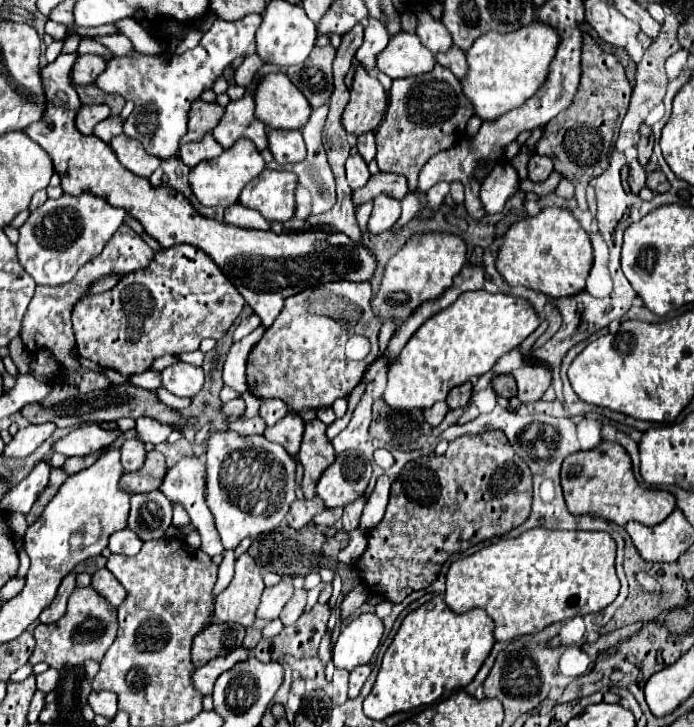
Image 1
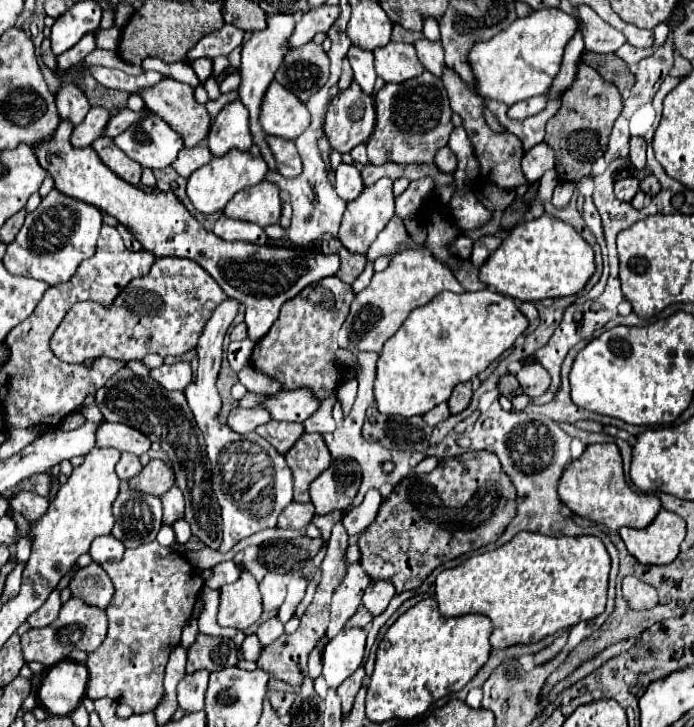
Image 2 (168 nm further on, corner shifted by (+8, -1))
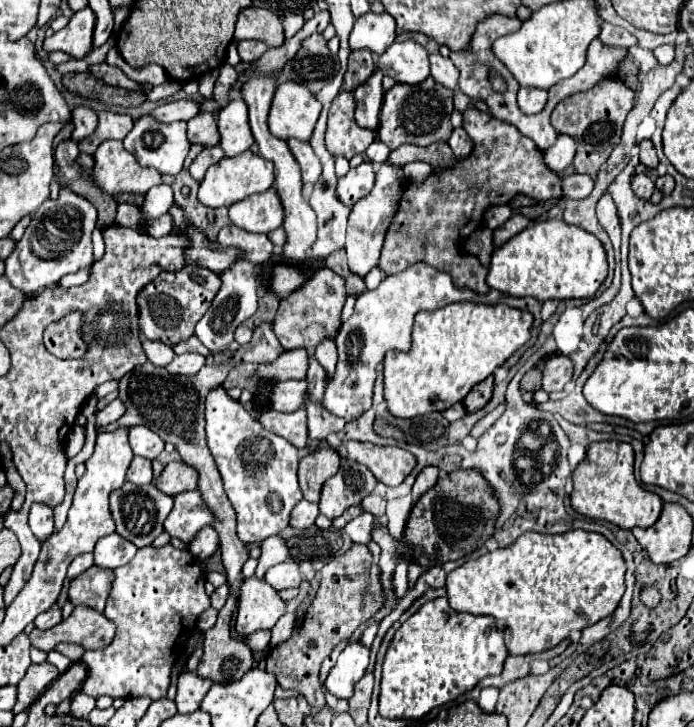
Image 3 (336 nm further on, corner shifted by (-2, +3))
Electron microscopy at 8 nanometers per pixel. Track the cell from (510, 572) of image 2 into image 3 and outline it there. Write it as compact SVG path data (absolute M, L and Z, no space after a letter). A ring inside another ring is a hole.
M574 529L558 535L526 531L506 549L470 559L446 577L454 611L492 615L512 655L556 647L572 631L582 631L614 613L624 595L624 557L600 533Z

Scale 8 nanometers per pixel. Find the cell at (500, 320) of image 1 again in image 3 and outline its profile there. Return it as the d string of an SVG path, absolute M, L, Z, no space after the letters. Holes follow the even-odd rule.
M458 301L436 311L422 311L414 319L410 351L388 351L384 357L384 399L388 411L410 419L444 411L500 367L530 339L532 313L508 305Z

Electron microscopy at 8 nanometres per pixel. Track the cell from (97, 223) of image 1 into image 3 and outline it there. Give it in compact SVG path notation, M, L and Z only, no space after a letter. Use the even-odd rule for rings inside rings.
M60 189L58 199L46 199L34 213L24 237L16 243L6 259L6 277L14 287L28 293L38 293L44 287L56 285L66 273L88 269L94 263L92 231L96 229L96 207L70 189Z

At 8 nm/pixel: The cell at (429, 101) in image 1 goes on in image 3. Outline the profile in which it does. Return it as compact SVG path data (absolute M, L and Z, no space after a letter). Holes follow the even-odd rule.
M428 77L424 83L418 85L396 83L392 89L384 93L378 139L386 143L390 149L398 149L404 143L412 143L420 147L428 147L430 143L446 143L454 131L450 123L450 115L454 111L452 101L454 101L454 93L438 85L432 77Z

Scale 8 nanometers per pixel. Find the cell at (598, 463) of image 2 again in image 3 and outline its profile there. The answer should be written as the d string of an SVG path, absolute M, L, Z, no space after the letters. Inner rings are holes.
M598 441L588 447L584 461L572 473L574 491L570 495L570 503L574 511L592 517L604 519L620 529L634 527L652 527L662 513L664 501L636 483L634 477L634 451L628 443L618 441Z

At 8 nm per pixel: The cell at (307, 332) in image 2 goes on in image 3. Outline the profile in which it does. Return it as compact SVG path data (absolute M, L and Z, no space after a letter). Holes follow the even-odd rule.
M330 269L316 271L292 297L282 299L274 319L274 333L284 351L296 347L312 351L324 339L336 339L342 327L340 315L344 309L344 301L346 301L346 281Z

